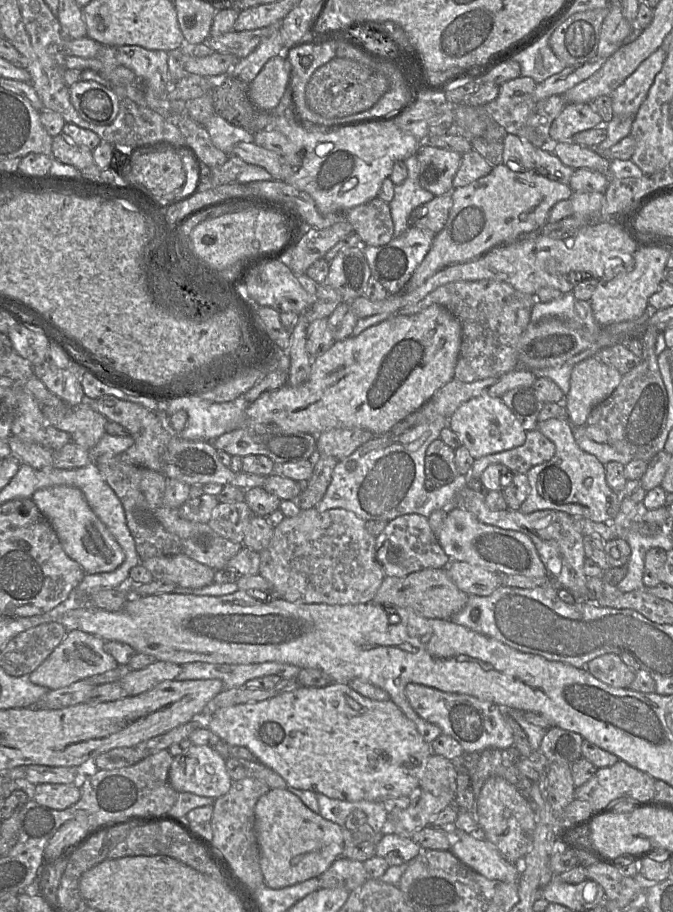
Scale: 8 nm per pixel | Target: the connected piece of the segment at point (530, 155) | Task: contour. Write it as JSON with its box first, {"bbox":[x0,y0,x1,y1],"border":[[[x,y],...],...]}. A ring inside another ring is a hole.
{"bbox":[503,134,574,185],"border":[[[508,134],[503,142],[503,164],[515,172],[536,172],[569,185],[574,169],[564,165],[547,147],[536,147],[525,138]]]}

